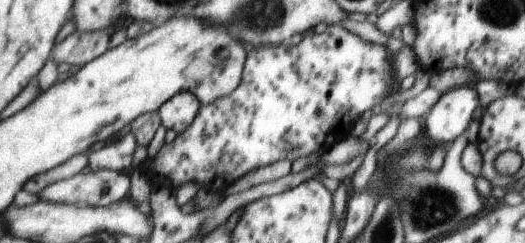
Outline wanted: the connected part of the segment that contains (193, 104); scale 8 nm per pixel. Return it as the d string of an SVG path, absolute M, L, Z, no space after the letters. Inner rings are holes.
M178 93L158 109L160 121L167 130L181 135L197 119L202 104L194 93Z

